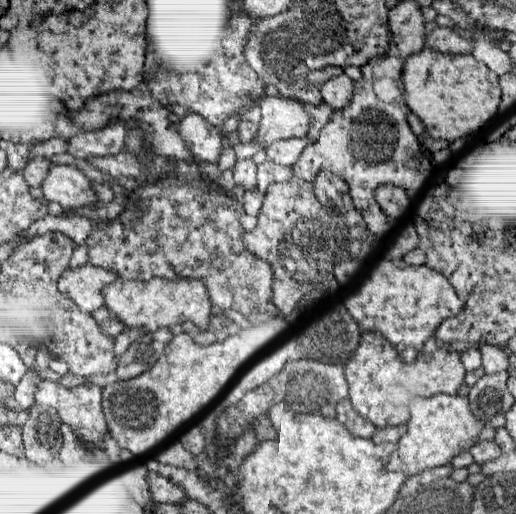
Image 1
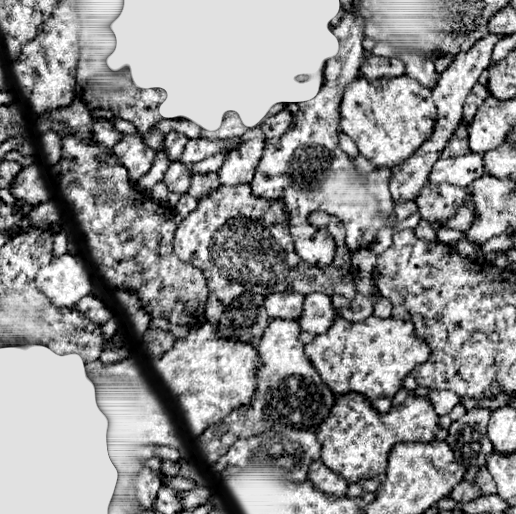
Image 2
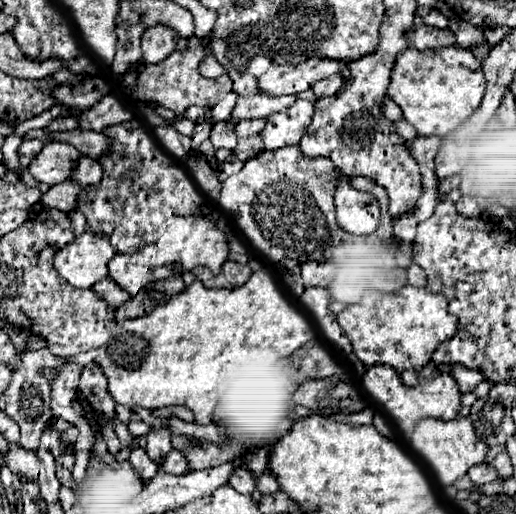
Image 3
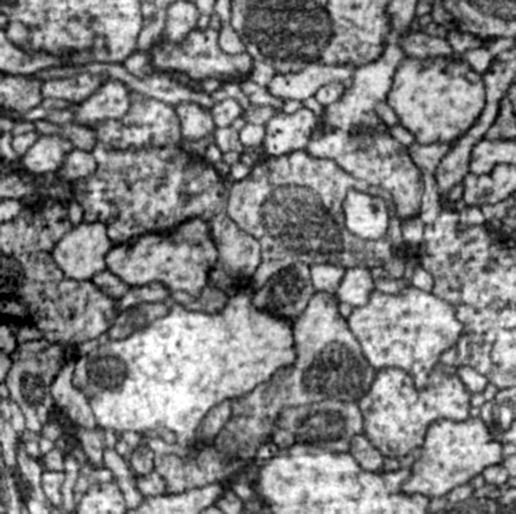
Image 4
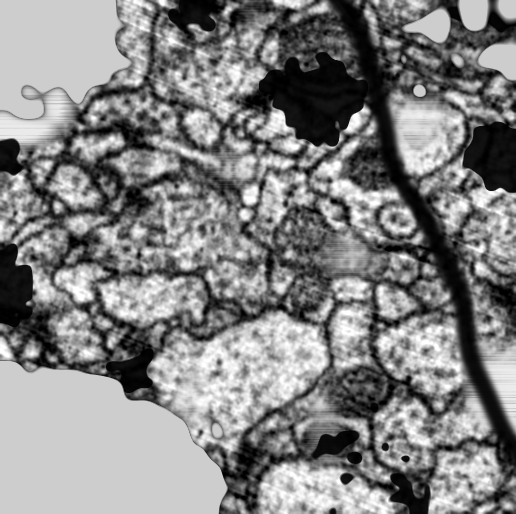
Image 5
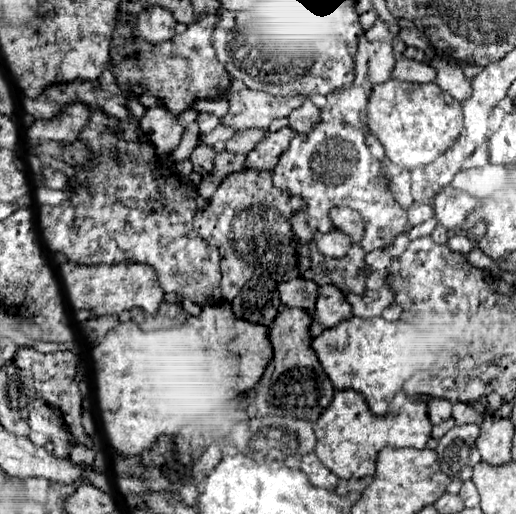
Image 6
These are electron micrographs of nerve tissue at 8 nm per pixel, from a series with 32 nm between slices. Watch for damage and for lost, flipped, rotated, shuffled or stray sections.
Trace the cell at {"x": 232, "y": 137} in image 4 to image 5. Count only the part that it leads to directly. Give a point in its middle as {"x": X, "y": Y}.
{"x": 245, "y": 171}

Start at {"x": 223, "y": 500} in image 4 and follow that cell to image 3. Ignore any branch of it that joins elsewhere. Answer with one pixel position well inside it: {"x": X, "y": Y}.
{"x": 244, "y": 483}

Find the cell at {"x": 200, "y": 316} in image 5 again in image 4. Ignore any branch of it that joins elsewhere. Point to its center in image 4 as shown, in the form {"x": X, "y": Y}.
{"x": 182, "y": 261}

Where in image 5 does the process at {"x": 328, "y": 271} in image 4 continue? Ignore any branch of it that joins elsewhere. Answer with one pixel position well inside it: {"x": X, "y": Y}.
{"x": 352, "y": 289}

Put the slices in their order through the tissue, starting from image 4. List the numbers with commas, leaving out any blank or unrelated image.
4, 3, 2, 6, 1, 5

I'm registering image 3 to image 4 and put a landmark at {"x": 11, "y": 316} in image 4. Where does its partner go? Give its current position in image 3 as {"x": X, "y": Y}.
{"x": 13, "y": 325}

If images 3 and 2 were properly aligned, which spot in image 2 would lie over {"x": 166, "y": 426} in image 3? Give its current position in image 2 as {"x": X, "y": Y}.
{"x": 152, "y": 465}

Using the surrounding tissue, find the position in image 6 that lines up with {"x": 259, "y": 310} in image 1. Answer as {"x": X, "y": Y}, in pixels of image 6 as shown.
{"x": 207, "y": 294}

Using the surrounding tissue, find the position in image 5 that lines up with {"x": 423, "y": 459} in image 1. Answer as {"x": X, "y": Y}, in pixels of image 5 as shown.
{"x": 446, "y": 507}

